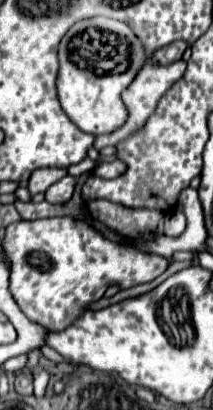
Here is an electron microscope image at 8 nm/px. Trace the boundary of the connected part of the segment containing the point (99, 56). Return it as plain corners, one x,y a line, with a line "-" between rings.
102,16
80,20
64,34
58,46
60,72
56,86
60,104
68,114
68,118
78,128
82,128
82,132
94,136
110,134
118,130
118,126
124,126
128,112
124,110
120,94
130,86
130,82
146,66
146,62
154,66
166,66
170,62
180,60
186,48
188,48
186,42
174,42
170,46
154,50
148,58
146,48
140,44
136,34
124,22

